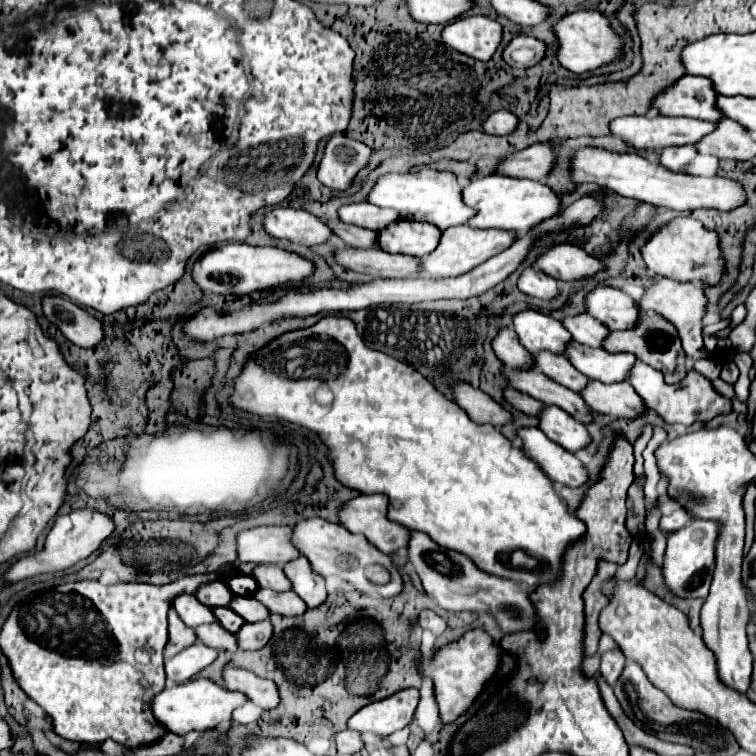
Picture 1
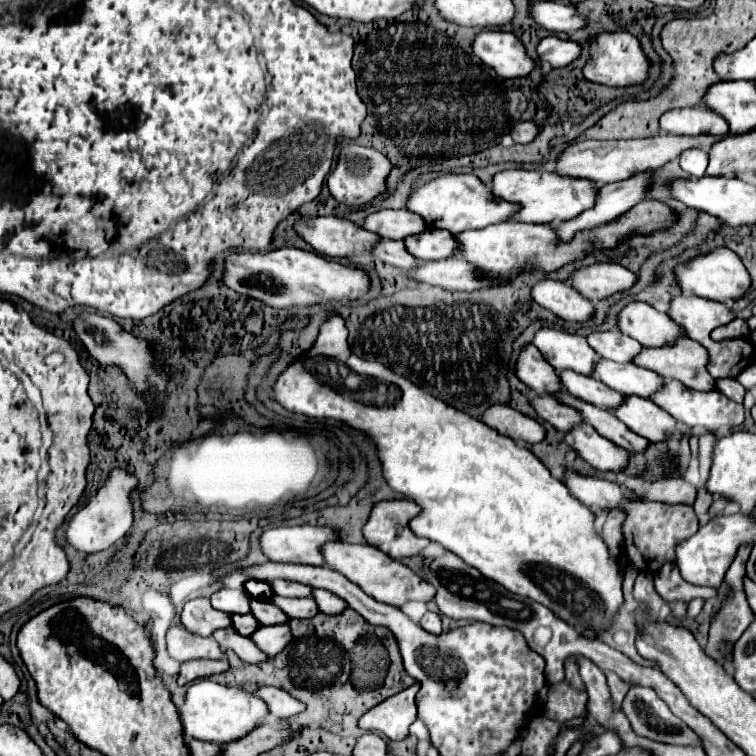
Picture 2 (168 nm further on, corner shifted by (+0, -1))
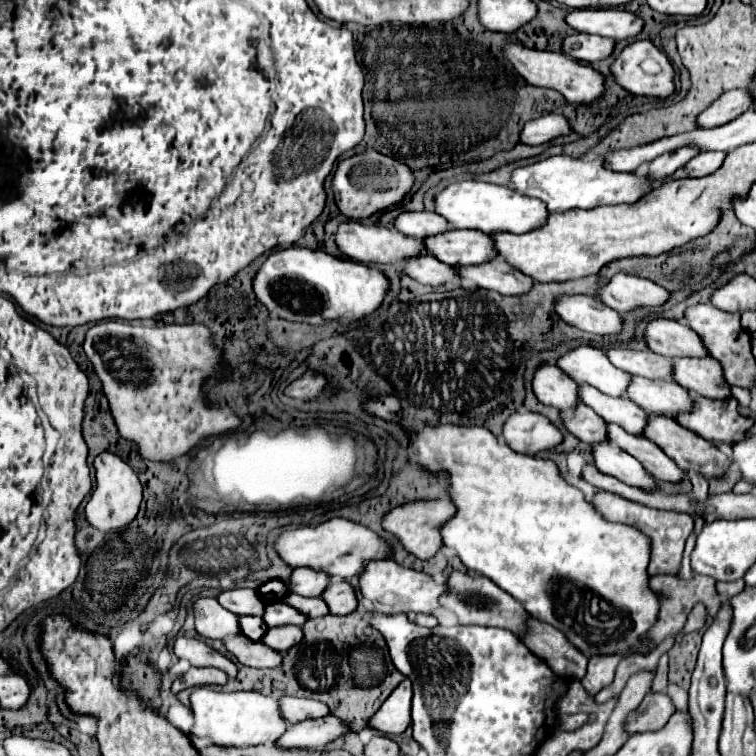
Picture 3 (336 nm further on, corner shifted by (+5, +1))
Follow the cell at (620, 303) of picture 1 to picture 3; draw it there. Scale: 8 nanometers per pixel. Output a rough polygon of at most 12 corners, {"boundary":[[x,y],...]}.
{"boundary":[[655,318],[645,344],[665,356],[703,356],[701,338],[683,322]]}

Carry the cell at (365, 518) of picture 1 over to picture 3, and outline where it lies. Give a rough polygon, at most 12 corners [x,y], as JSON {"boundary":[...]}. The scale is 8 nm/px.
{"boundary":[[451,500],[407,502],[383,516],[403,548],[431,558]]}

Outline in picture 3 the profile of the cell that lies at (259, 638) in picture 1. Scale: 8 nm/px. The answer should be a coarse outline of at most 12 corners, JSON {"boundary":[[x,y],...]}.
{"boundary":[[295,626],[269,628],[263,644],[277,652],[301,642],[303,632]]}

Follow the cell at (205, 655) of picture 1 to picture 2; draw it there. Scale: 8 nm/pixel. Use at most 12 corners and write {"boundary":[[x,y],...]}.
{"boundary":[[228,660],[184,662],[178,686],[228,670]]}

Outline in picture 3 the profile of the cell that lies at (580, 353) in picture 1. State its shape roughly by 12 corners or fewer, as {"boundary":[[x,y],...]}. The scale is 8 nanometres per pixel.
{"boundary":[[631,376],[627,398],[647,414],[675,416],[691,408],[673,380]]}

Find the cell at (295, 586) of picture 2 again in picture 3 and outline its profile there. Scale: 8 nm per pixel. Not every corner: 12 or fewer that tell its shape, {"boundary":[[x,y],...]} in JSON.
{"boundary":[[295,568],[289,592],[321,596],[329,576],[311,568]]}

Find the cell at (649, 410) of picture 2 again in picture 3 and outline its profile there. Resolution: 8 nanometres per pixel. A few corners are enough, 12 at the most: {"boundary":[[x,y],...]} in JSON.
{"boundary":[[649,416],[651,438],[675,464],[703,476],[731,460],[671,416]]}

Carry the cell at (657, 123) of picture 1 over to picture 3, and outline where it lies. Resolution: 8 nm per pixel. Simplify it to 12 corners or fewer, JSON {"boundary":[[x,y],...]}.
{"boundary":[[747,90],[723,92],[699,116],[699,128],[715,128],[751,108]]}

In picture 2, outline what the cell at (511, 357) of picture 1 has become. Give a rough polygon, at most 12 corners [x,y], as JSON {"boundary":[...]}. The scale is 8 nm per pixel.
{"boundary":[[526,346],[518,378],[536,394],[560,394],[560,376],[536,346]]}

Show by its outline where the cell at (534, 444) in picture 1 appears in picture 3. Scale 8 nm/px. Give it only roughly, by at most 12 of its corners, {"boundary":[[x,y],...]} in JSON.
{"boundary":[[603,490],[591,504],[651,540],[649,576],[677,574],[693,530],[685,512],[655,510]]}

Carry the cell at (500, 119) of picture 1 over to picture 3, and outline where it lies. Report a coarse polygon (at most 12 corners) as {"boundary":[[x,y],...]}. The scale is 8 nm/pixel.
{"boundary":[[545,114],[521,128],[521,142],[545,144],[569,134],[563,116]]}

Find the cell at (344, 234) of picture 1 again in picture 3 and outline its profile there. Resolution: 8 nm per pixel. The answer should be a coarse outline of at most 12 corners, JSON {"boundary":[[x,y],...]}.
{"boundary":[[435,256],[403,260],[403,274],[429,286],[455,278]]}

